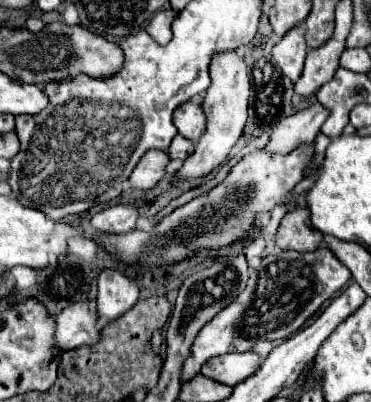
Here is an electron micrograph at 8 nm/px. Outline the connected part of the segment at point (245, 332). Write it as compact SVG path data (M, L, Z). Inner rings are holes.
M315 249L311 253L293 253L293 251L275 251L265 257L259 269L253 269L247 281L245 291L221 309L195 337L191 345L189 357L181 367L181 381L189 381L199 375L203 363L211 357L225 353L245 353L251 351L259 339L275 341L287 339L297 333L309 317L317 313L317 309L331 299L337 291L347 285L351 273L329 249Z

